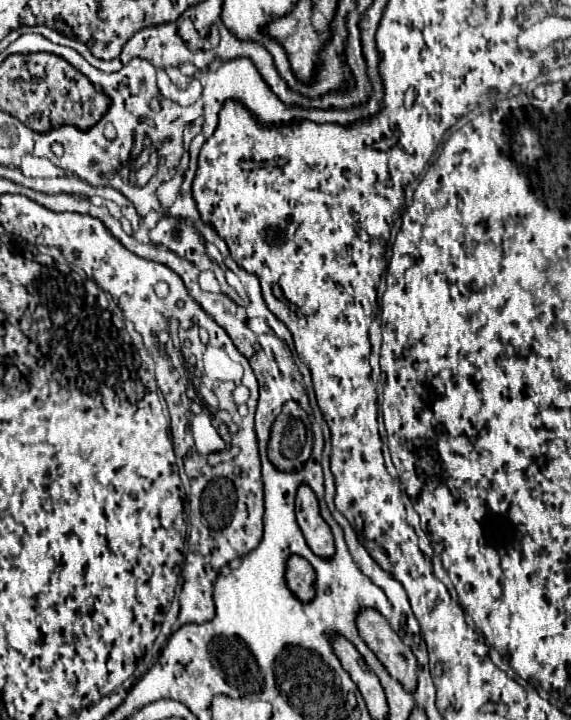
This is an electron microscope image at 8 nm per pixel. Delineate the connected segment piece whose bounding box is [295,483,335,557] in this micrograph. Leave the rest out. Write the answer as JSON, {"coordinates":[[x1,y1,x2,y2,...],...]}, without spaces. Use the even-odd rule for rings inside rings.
{"coordinates":[[305,483,299,485,299,489,297,489,295,513,297,513,297,523,305,535,311,551,321,557,333,555,333,551,335,551,333,533,319,513,319,503,317,503,315,493]]}

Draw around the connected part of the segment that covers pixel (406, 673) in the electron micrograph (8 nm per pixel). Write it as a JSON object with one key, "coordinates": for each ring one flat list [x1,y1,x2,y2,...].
{"coordinates":[[361,609,355,617,359,637,407,691,417,687,417,661,411,649,389,627,377,609]]}

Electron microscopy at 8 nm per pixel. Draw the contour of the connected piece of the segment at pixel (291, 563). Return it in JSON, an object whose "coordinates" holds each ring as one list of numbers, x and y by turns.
{"coordinates":[[291,555,287,559,287,573,285,573,287,585,289,589,301,599,301,601,309,601,315,595,315,571,311,567,311,563,307,559,303,559,301,555]]}

